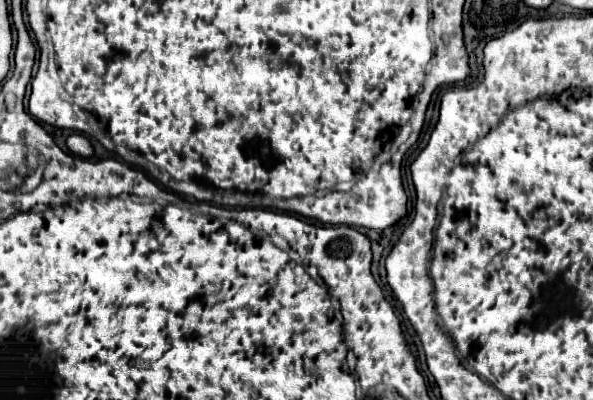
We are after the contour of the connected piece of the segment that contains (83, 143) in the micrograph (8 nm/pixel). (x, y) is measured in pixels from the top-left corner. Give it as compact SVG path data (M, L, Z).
M72 134L68 140L66 140L66 146L72 154L76 156L82 156L82 158L90 158L94 154L94 148L90 144L90 140L82 134Z

